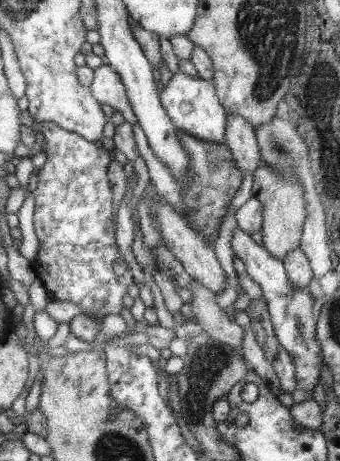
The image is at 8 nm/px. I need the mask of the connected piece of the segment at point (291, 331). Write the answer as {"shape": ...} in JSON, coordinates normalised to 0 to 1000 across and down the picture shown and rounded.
{"shape":[[[703,492],[688,495],[679,527],[691,555],[718,568],[724,590],[774,629],[812,733],[824,751],[832,751],[853,766],[871,796],[874,839],[859,850],[862,868],[871,874],[894,872],[906,859],[918,859],[926,833],[941,829],[938,820],[953,790],[950,764],[932,740],[932,696],[924,694],[924,677],[918,675],[926,651],[906,629],[868,629],[847,607],[832,566],[794,555],[776,534],[756,529],[732,508],[715,503]]]}

